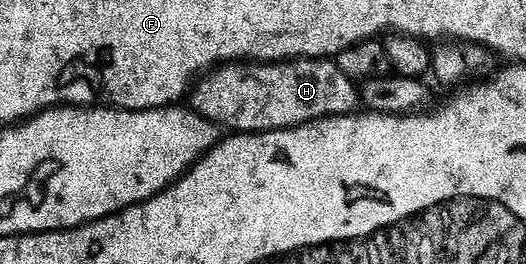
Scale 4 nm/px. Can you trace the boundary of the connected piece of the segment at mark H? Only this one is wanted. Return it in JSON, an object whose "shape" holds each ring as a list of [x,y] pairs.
{"shape":[[[331,57],[290,58],[282,62],[251,64],[243,61],[225,62],[213,66],[191,87],[191,98],[191,109],[198,111],[206,120],[216,123],[217,127],[229,126],[227,129],[232,132],[281,130],[315,118],[353,113],[358,106],[358,86],[342,72],[342,68],[336,66]]]}

